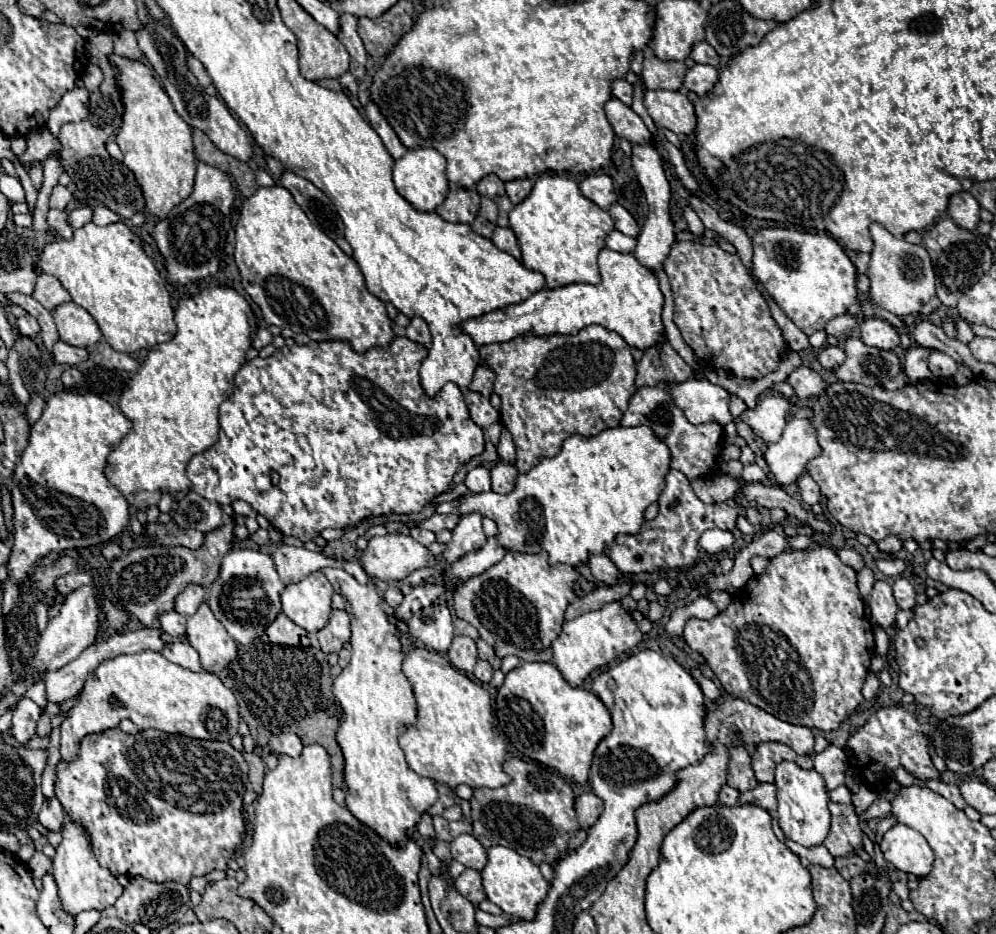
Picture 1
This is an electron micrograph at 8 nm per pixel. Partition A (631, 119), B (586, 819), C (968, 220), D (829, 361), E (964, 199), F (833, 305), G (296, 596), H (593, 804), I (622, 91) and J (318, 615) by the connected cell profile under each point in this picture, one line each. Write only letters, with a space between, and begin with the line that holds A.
A
B H
C E
D
F
G J
I

